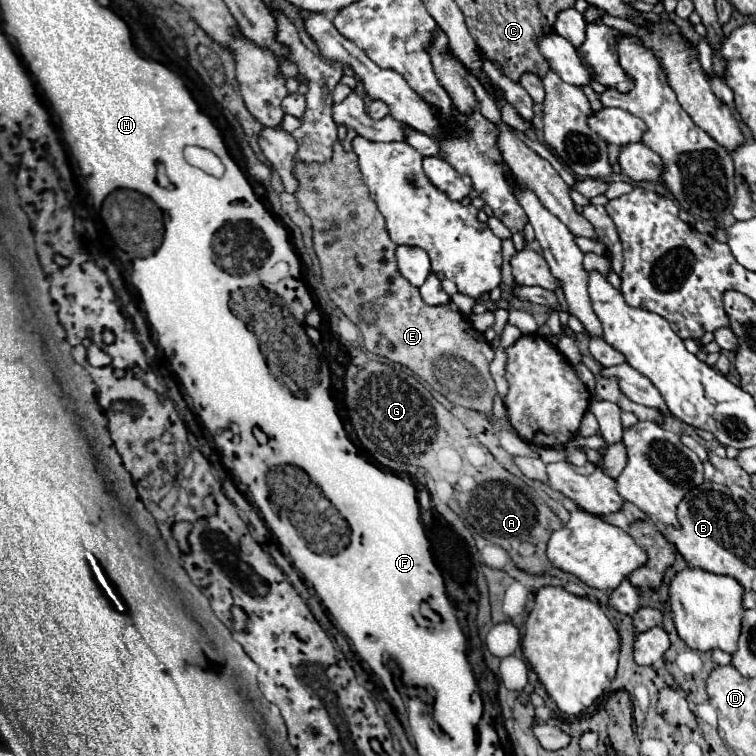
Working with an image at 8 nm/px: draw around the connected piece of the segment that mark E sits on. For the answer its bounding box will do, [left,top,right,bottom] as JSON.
[293,141,497,413]

